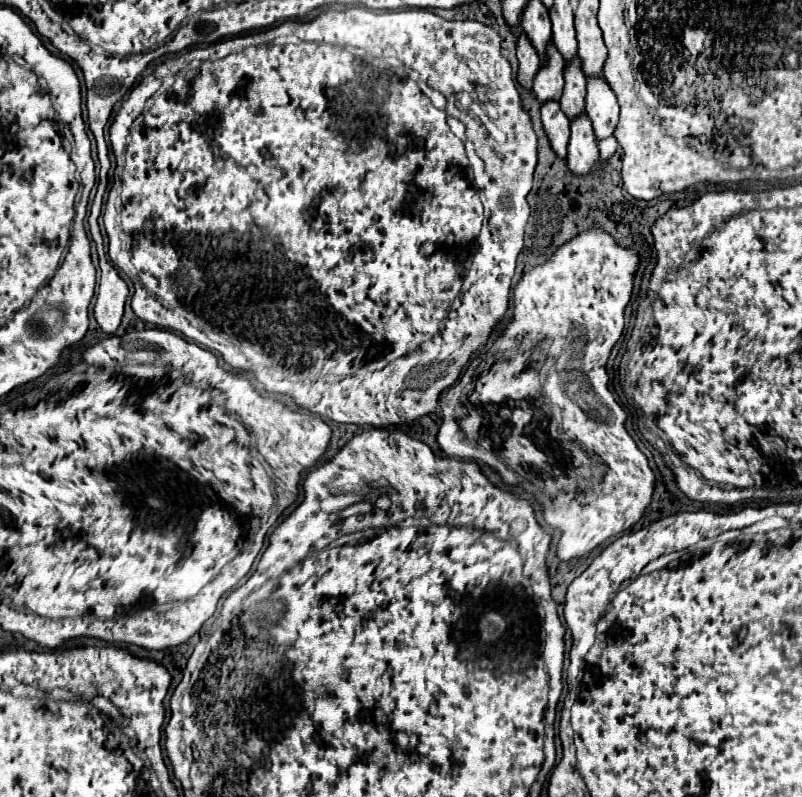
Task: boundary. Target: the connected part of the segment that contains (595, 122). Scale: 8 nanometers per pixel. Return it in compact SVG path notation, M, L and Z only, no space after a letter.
M587 79L587 107L585 113L591 119L593 135L597 141L613 135L619 121L619 103L611 87L603 79Z

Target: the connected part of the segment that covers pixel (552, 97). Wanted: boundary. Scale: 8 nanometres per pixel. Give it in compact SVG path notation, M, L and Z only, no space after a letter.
M547 47L547 63L539 69L533 85L533 93L539 105L547 101L559 101L563 93L563 57L555 47Z

